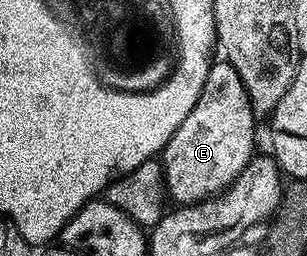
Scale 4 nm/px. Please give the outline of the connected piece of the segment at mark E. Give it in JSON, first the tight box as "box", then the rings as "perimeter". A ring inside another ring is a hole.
{"box":[162,61,257,204],"perimeter":[[[213,61],[194,112],[182,120],[182,128],[174,132],[162,151],[164,181],[171,201],[173,198],[176,204],[203,202],[227,187],[254,157],[256,125],[257,116],[238,72],[228,62]]]}

